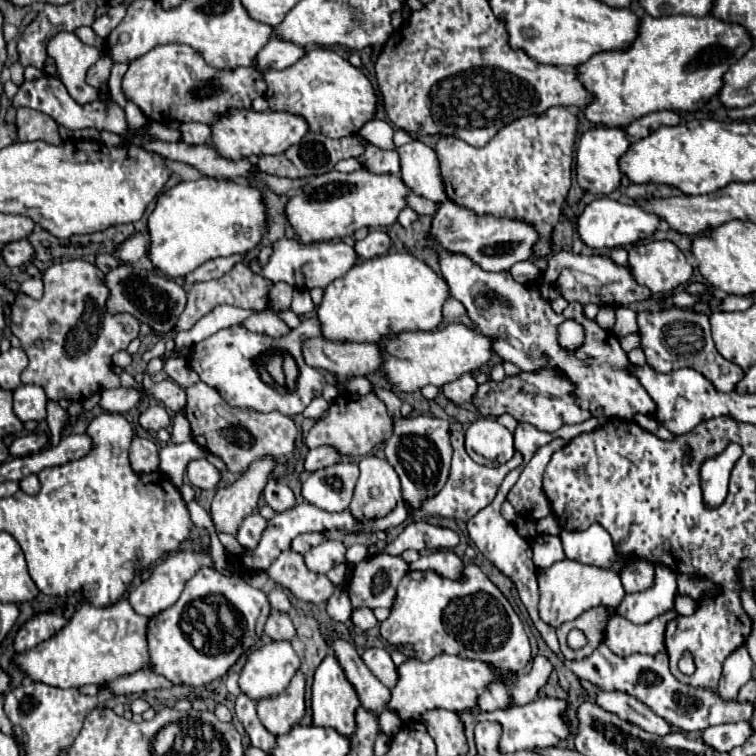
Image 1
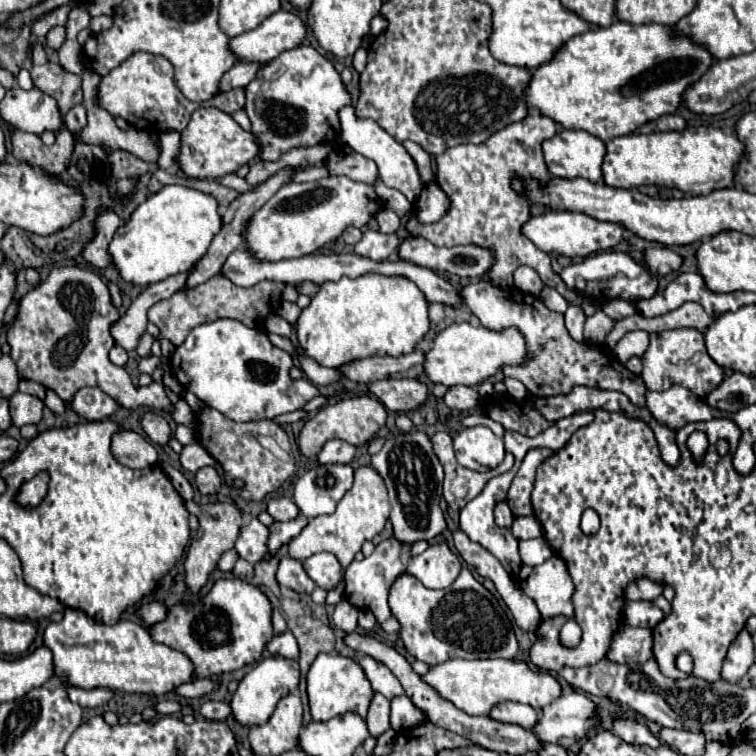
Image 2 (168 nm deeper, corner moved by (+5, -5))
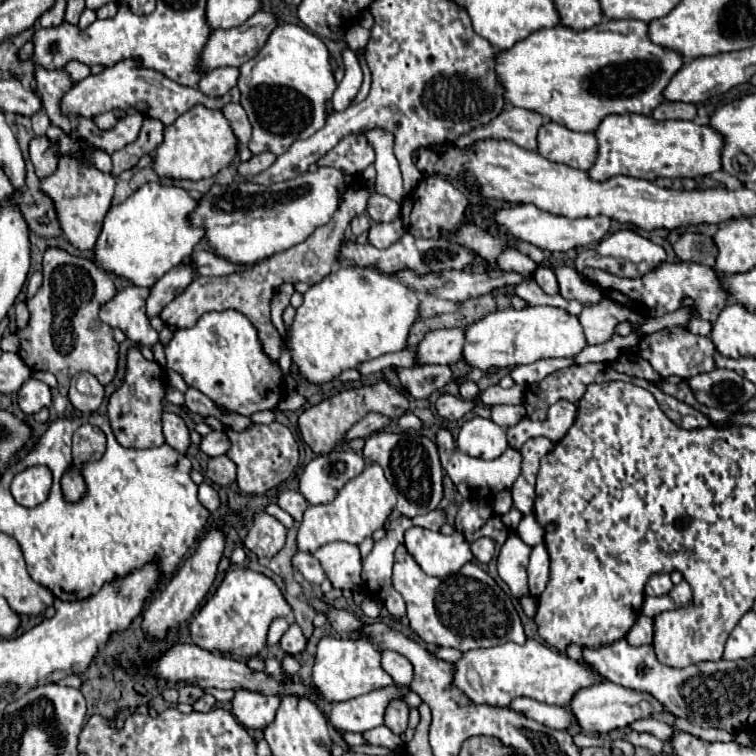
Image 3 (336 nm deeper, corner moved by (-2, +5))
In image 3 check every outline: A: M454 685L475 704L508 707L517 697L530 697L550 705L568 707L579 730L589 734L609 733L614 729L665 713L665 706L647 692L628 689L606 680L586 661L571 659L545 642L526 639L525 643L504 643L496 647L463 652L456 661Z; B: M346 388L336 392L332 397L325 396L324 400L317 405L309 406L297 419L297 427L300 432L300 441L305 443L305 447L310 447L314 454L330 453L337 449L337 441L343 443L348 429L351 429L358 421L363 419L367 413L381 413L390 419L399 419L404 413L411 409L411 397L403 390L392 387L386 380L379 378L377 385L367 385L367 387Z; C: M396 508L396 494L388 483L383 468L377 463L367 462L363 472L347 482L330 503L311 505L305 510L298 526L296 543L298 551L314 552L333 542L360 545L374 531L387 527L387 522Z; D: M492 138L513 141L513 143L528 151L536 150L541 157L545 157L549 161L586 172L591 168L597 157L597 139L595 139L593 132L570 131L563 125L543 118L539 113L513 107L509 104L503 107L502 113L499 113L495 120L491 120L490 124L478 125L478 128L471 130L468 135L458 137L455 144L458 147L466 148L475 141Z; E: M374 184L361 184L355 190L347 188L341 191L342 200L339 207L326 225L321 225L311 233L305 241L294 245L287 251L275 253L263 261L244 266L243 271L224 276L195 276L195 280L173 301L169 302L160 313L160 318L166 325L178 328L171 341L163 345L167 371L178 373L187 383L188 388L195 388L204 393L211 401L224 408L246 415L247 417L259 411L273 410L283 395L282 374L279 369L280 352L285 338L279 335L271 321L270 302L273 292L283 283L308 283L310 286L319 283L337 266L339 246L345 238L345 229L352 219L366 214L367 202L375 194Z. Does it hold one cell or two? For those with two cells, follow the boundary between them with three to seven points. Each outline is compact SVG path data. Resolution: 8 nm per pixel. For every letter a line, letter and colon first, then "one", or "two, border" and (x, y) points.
A: two, border (605, 680), (581, 688), (571, 698), (568, 706)
B: one
C: one
D: two, border (545, 119), (536, 132), (536, 150)
E: two, border (178, 329), (190, 326), (205, 312), (233, 308), (254, 326), (262, 351), (277, 363)

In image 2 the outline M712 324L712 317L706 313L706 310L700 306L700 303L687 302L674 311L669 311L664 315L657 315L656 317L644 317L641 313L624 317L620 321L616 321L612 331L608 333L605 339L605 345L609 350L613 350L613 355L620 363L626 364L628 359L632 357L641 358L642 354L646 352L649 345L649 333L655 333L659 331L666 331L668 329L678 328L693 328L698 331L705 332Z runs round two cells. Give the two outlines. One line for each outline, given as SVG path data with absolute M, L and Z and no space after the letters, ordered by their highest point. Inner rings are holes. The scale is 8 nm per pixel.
M687 302L674 311L669 311L664 315L656 317L644 317L641 313L624 317L616 321L612 331L608 333L605 339L605 345L609 350L613 350L618 341L630 331L647 331L655 333L666 331L668 329L693 328L705 332L712 324L712 317L706 313L706 310L700 306L700 303Z
M637 330L626 333L613 348L613 355L620 363L626 364L632 357L641 358L649 345L649 334L647 331Z

